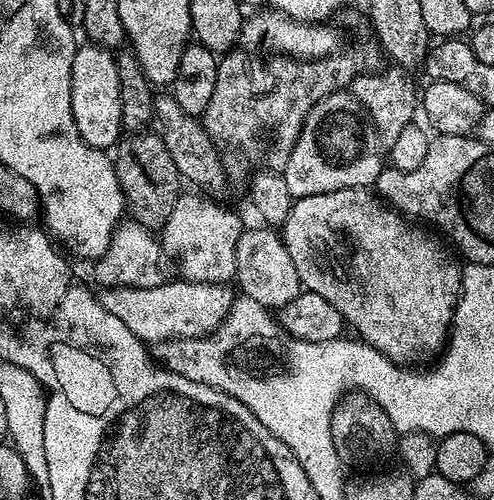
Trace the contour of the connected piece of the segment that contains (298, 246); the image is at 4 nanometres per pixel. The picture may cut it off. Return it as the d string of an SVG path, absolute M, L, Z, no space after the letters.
M345 188L294 199L281 237L303 290L325 296L341 312L344 323L377 352L393 362L415 364L418 358L438 355L447 345L463 279L460 263L451 259L452 251L434 233L426 234L422 229L426 230L422 225L408 224L404 215L380 201L370 189Z

